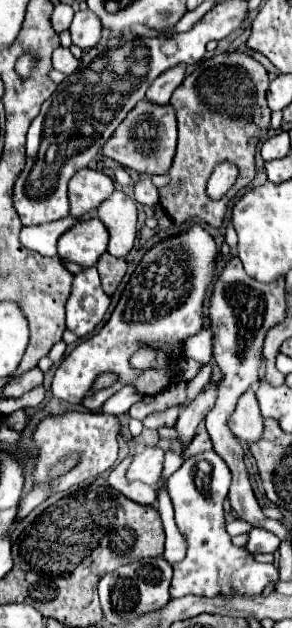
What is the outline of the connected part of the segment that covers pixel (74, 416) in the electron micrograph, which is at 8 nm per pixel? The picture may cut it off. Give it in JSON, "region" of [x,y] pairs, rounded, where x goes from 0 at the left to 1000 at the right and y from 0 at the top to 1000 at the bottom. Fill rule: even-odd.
{"region":[[[209,656],[195,662],[147,666],[113,694],[106,707],[127,717],[127,736],[113,748],[113,768],[120,771],[168,771],[175,787],[229,782],[243,774],[264,774],[305,761],[332,761],[373,748],[408,723],[408,691],[421,678],[401,662],[366,659],[312,659],[312,656]],[[236,723],[271,723],[271,736],[209,758],[175,758],[175,745],[195,742],[195,736],[216,736]]]}

